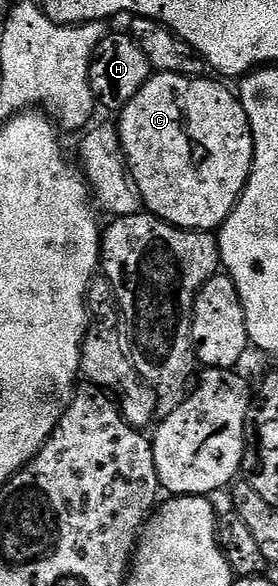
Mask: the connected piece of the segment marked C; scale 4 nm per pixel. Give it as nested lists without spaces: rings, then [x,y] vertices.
[[[157,72],[148,77],[142,90],[138,90],[138,94],[134,94],[134,98],[130,98],[128,105],[118,113],[121,150],[127,163],[131,182],[143,200],[143,207],[151,215],[157,216],[159,220],[164,220],[167,224],[173,224],[176,228],[191,228],[197,232],[212,232],[219,229],[224,220],[231,214],[232,207],[240,201],[242,190],[247,185],[248,175],[252,169],[252,155],[254,154],[250,122],[246,118],[246,110],[240,105],[239,95],[233,89],[231,92],[230,89],[223,88],[222,85],[215,84],[214,81],[208,79]]]

